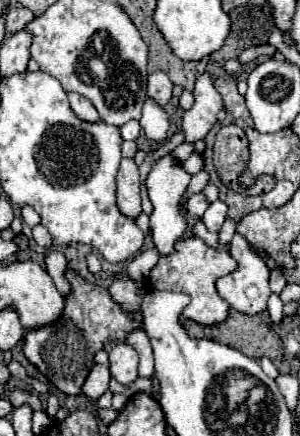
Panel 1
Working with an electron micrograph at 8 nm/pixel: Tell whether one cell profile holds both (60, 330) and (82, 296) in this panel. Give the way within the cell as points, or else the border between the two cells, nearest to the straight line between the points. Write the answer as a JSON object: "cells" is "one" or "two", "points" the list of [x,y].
{"cells":"one","points":[[69,312]]}

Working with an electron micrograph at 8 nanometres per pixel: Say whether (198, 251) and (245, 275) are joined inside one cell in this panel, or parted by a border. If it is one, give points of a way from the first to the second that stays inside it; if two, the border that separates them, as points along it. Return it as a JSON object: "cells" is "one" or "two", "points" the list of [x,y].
{"cells":"two","points":[[229,251],[238,263],[238,270],[221,277],[216,282],[216,290],[230,304],[231,309]]}

